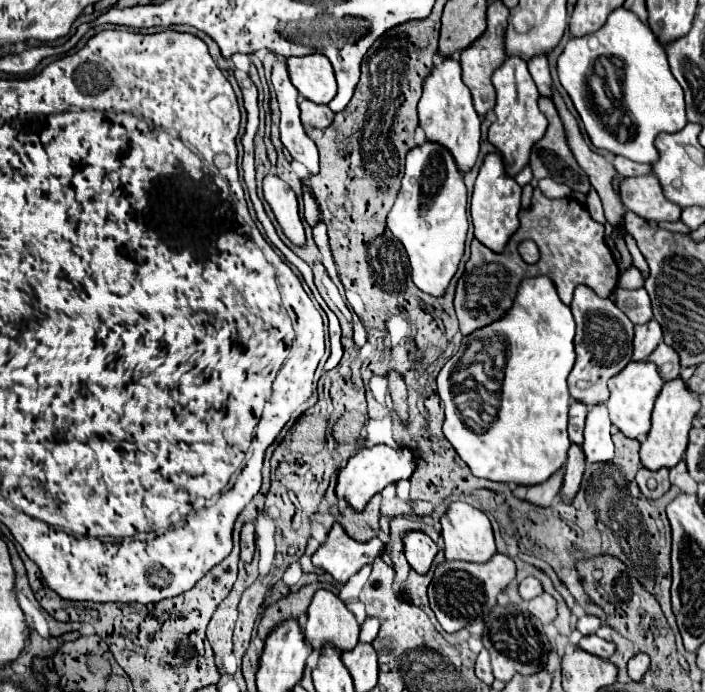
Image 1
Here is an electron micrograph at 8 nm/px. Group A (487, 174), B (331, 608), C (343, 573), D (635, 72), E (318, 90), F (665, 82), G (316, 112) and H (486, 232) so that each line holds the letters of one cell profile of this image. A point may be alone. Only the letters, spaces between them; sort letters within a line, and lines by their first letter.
A H
B
C
D F
E
G

